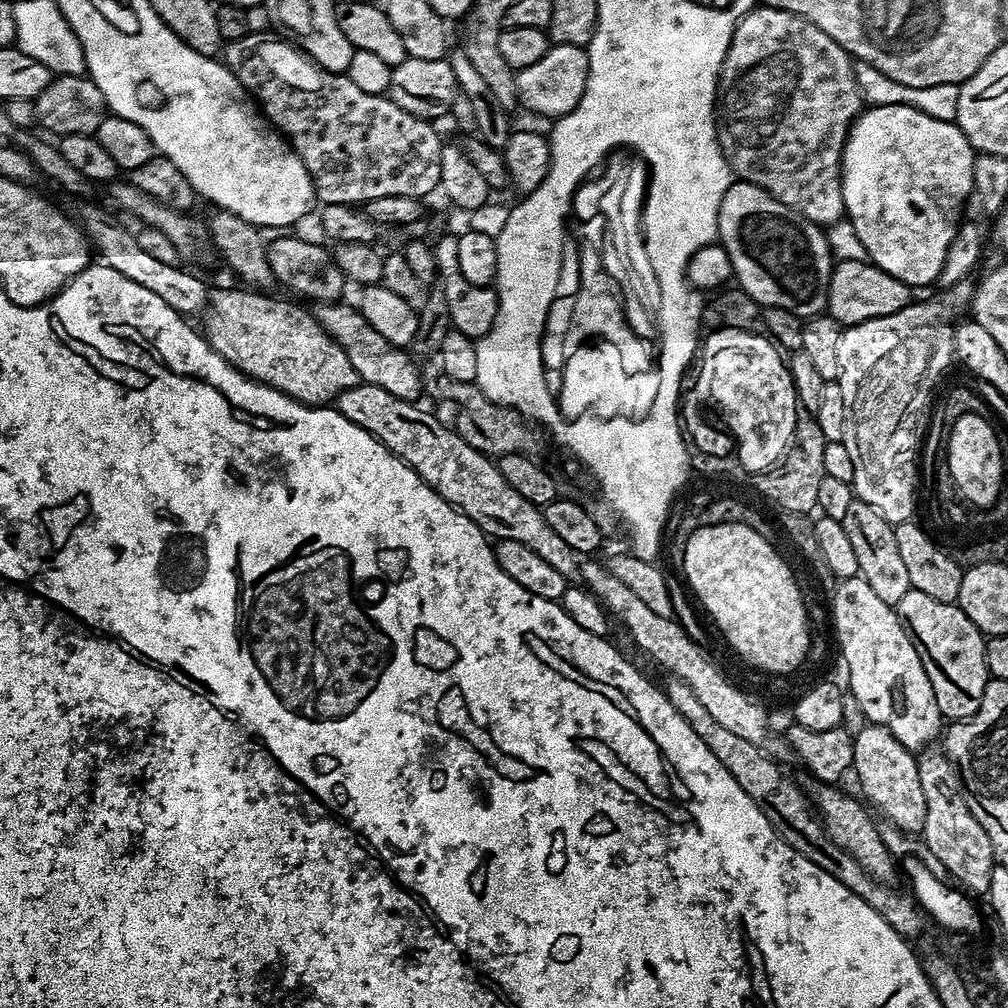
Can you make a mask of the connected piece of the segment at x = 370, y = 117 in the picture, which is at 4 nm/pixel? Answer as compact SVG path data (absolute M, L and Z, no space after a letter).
M264 34L243 35L223 45L223 63L300 155L312 179L315 199L321 205L360 206L365 200L386 198L386 194L424 198L427 192L435 193L439 189L442 139L429 121L402 110L402 106L388 99L387 95L366 94L366 90L354 86L346 74L327 72L283 39L267 40L269 37Z

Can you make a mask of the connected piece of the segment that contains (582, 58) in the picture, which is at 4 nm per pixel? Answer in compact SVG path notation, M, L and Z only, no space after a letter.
M552 44L538 62L516 72L516 99L540 116L559 118L574 110L586 90L590 70L587 47Z

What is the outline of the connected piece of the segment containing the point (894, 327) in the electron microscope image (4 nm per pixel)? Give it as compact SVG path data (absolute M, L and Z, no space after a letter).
M965 282L956 284L953 288L947 289L943 293L944 300L928 300L925 304L913 302L907 304L903 312L895 312L882 318L867 320L861 324L849 324L844 328L842 338L838 338L838 370L840 379L838 383L842 386L842 402L846 406L846 430L844 431L843 444L850 452L850 459L854 464L854 476L851 482L855 499L866 502L886 518L893 526L912 520L912 511L916 508L916 455L920 452L920 443L924 440L924 431L928 428L928 407L932 404L932 391L936 388L936 383L940 380L940 375L954 364L956 347L954 346L954 334L956 329L953 324L952 315L956 308L960 308L969 303L972 299L974 288L971 283Z

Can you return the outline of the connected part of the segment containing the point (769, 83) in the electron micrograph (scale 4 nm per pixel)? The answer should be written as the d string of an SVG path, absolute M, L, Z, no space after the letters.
M757 6L751 12L741 15L732 35L732 41L728 47L728 53L724 59L724 69L720 72L720 83L718 85L718 135L720 137L720 148L724 151L724 157L733 173L739 179L757 184L762 190L766 190L778 202L790 206L799 216L804 216L811 224L831 226L837 224L845 215L844 199L842 198L842 182L840 181L840 163L844 153L844 144L848 141L848 132L852 124L862 111L862 97L860 87L856 81L856 64L830 34L822 34L814 22L806 22L798 14L790 14L786 10Z

